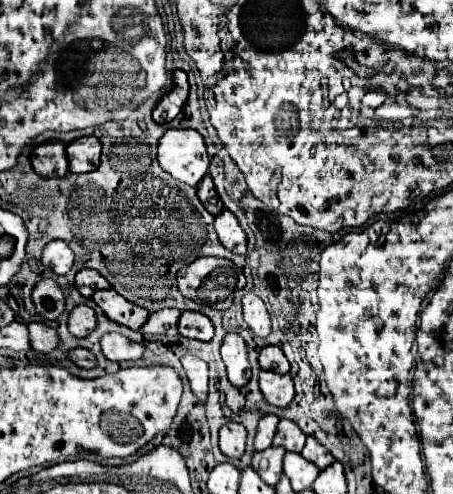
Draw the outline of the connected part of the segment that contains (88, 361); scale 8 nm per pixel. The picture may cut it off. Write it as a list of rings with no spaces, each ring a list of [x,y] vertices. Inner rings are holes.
[[[73,348],[71,352],[67,352],[67,358],[79,368],[93,368],[97,364],[93,352],[87,348]]]

